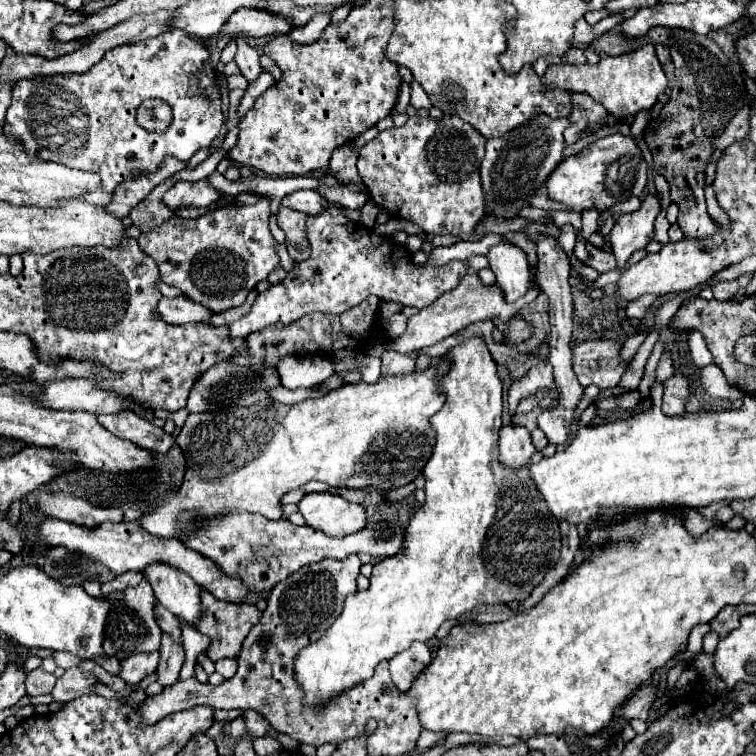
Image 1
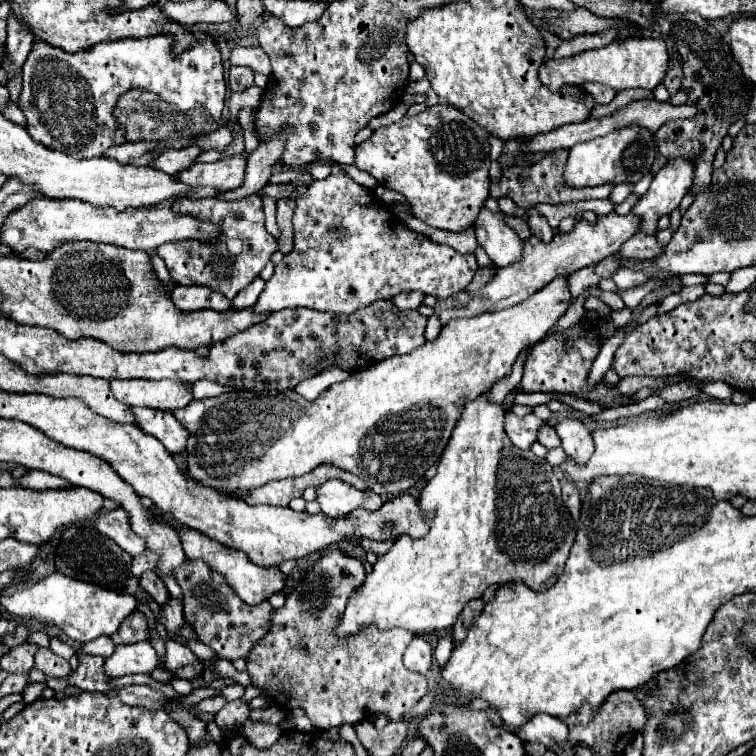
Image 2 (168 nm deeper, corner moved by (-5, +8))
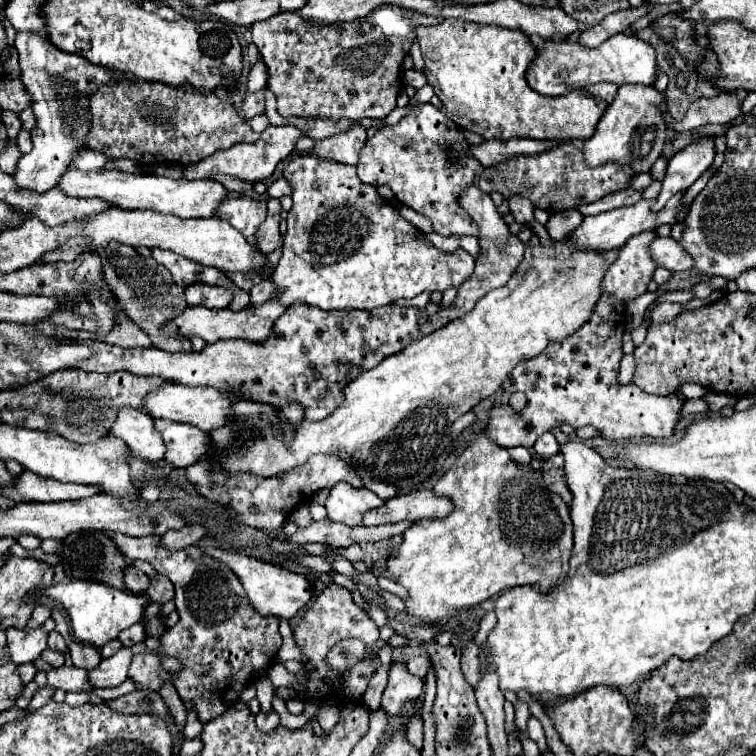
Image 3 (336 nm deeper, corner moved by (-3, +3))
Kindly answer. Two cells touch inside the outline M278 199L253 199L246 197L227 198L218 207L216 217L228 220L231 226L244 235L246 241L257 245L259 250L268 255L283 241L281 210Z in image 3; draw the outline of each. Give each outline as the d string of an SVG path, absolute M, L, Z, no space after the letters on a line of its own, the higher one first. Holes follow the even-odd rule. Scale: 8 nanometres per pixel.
M246 197L227 198L218 207L216 217L228 220L231 226L255 245L255 233L267 215L267 201Z
M269 199L267 201L267 215L262 224L258 225L255 233L255 245L264 254L268 255L273 252L283 241L283 230L278 230L278 226L282 225L281 210L278 199Z

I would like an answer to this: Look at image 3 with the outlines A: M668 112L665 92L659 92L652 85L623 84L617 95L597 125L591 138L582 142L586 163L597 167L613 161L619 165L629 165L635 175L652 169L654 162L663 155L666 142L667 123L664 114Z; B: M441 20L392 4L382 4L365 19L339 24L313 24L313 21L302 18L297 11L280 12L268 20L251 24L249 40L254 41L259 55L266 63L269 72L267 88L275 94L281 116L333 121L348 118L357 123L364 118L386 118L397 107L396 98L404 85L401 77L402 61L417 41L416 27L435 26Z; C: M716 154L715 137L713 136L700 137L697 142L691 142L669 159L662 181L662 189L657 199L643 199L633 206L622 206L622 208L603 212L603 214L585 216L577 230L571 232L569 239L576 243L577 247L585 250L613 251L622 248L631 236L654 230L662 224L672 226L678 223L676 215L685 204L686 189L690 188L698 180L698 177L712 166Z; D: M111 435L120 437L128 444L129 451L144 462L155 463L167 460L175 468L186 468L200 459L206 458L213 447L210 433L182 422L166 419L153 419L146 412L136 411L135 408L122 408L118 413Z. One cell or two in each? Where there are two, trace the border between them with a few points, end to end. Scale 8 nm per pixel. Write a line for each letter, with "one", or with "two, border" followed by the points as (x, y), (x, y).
A: one
B: one
C: two, border (684, 191), (680, 190), (677, 192), (658, 210), (652, 208), (657, 199)
D: two, border (154, 419), (153, 428), (161, 436), (166, 448), (164, 458)

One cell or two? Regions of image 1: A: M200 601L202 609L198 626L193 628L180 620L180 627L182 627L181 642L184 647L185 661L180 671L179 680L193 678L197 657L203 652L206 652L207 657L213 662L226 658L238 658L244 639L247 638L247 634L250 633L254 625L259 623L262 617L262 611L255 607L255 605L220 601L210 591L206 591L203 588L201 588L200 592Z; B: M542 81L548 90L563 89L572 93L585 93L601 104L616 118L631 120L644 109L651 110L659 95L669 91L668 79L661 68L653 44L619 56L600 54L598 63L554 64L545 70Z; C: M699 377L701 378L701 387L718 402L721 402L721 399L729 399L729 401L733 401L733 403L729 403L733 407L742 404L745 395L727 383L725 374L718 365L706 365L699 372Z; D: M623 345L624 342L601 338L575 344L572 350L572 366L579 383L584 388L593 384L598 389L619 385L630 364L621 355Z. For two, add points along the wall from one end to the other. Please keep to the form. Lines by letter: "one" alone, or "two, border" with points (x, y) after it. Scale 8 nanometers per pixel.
A: two, border (196, 628), (198, 632), (209, 639), (206, 651)
B: one
C: one
D: one

